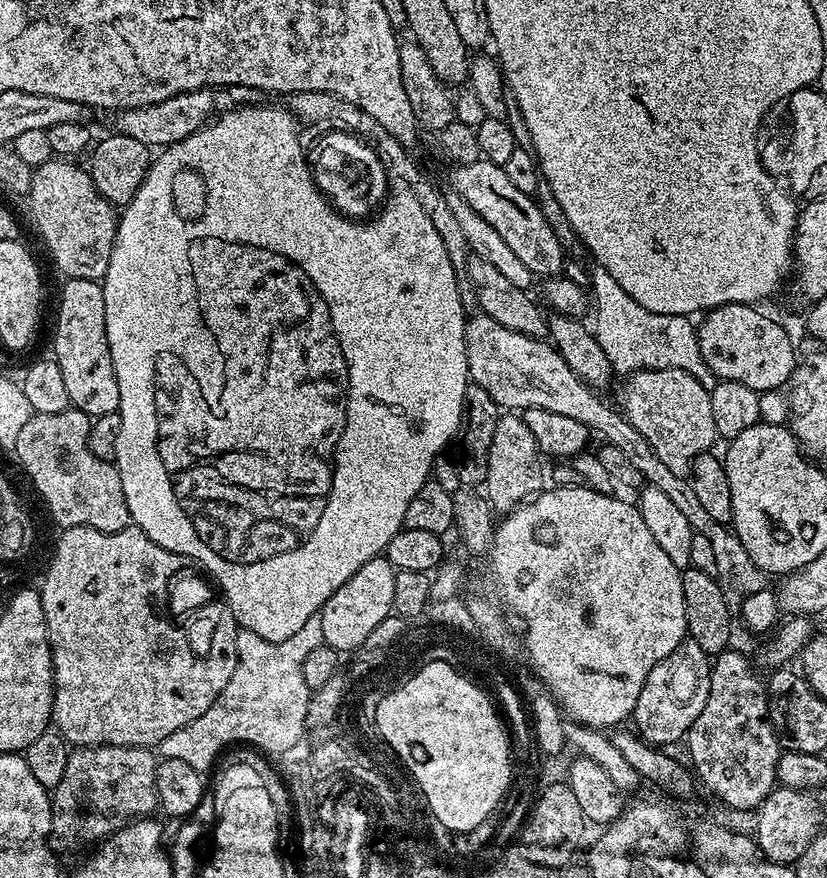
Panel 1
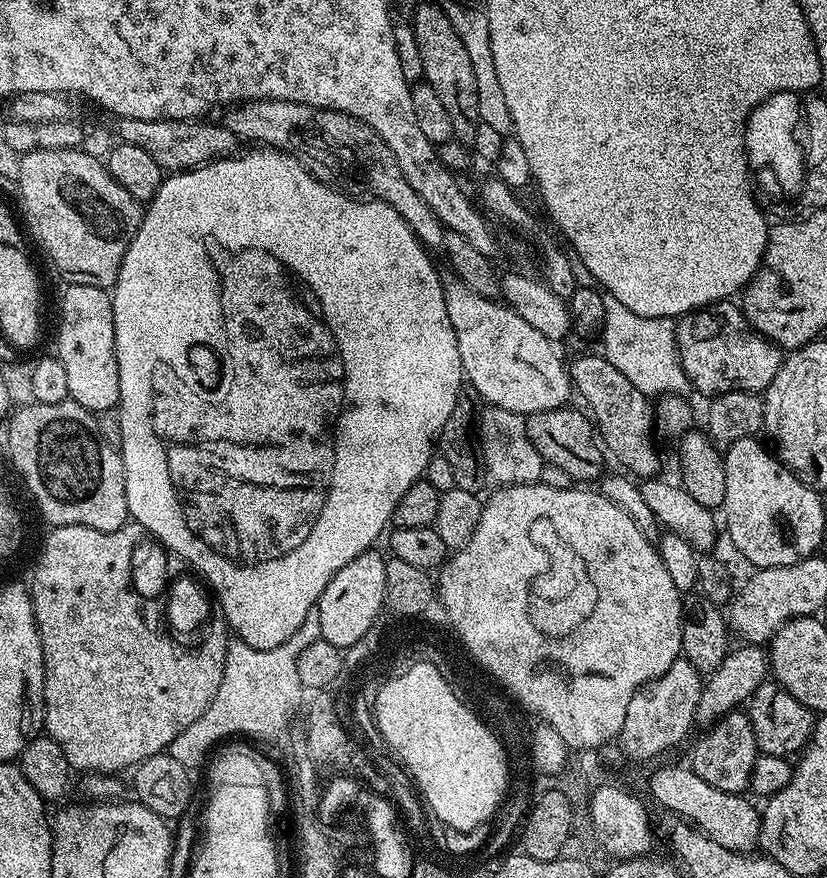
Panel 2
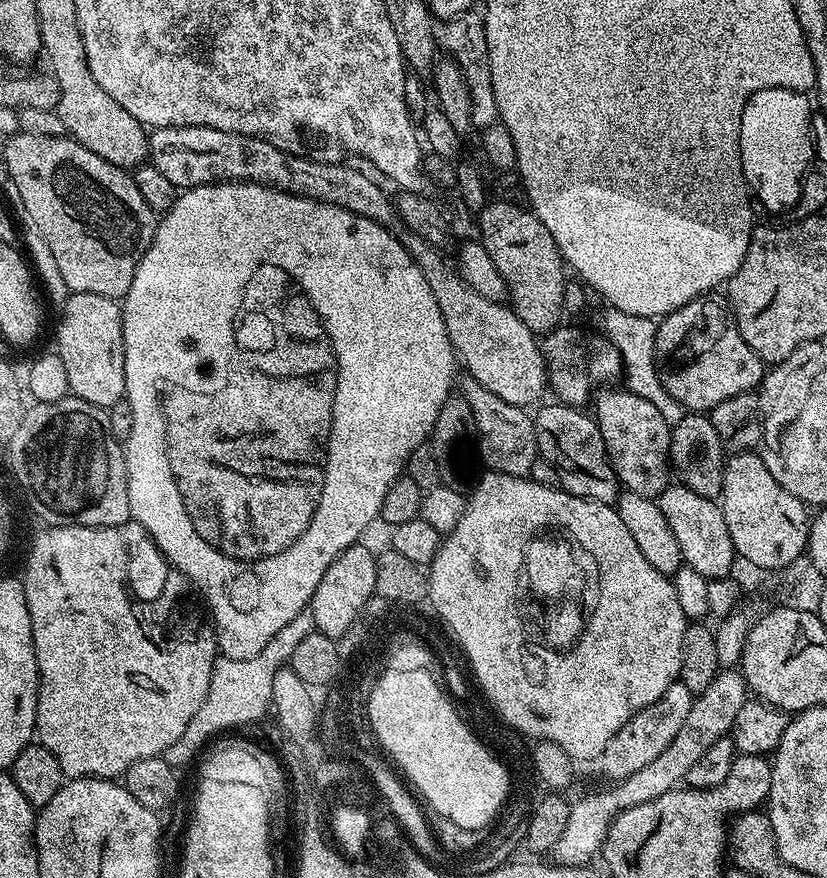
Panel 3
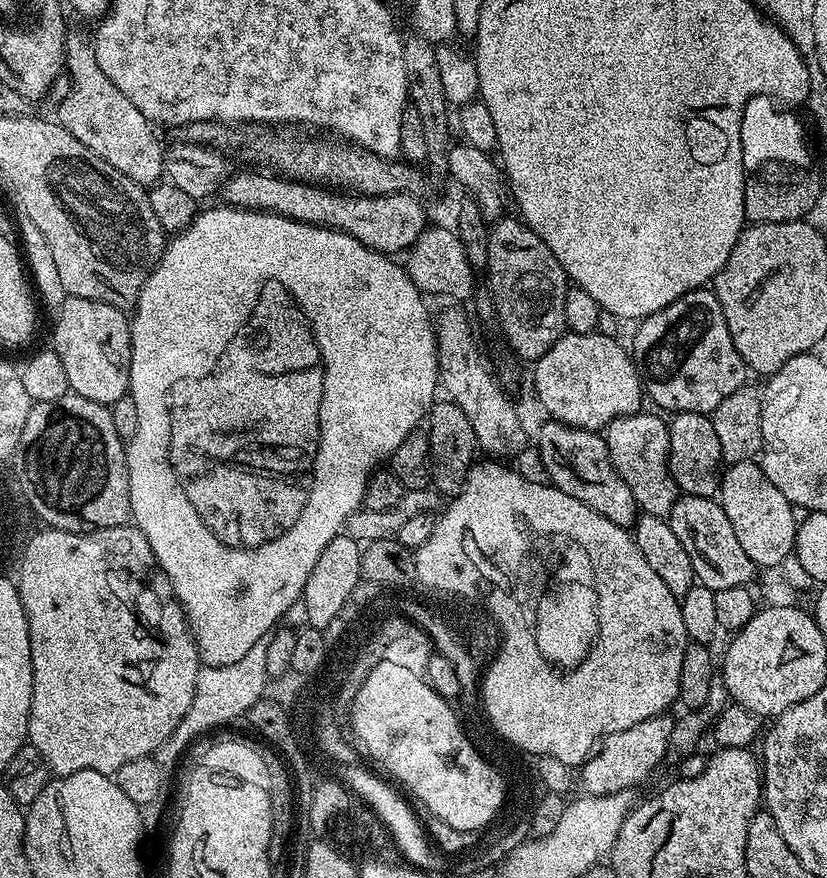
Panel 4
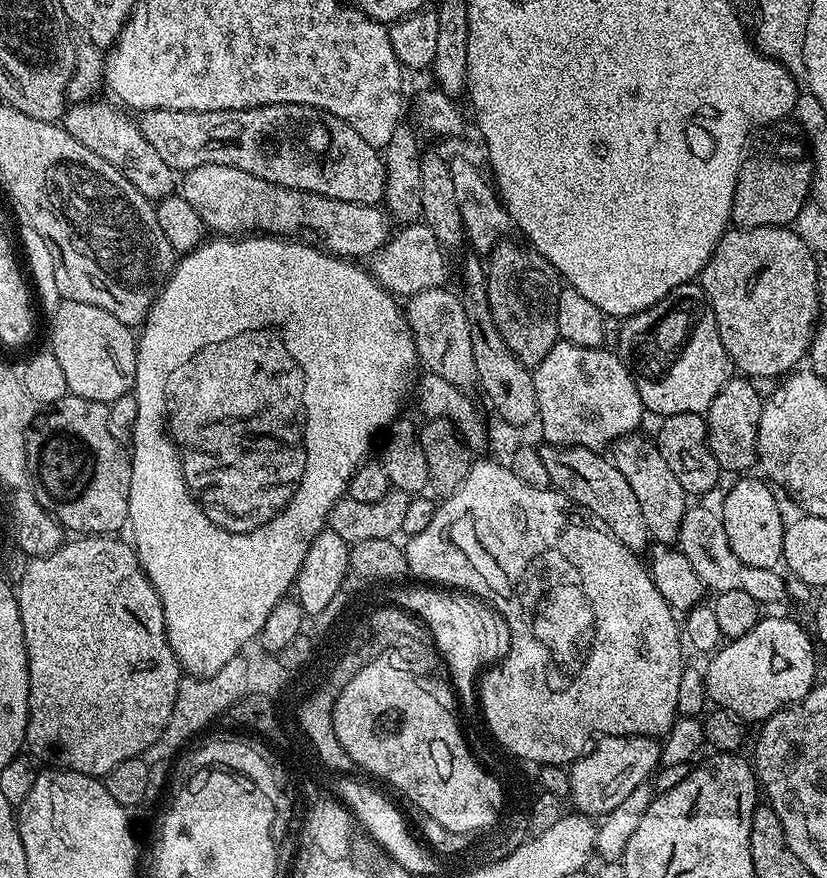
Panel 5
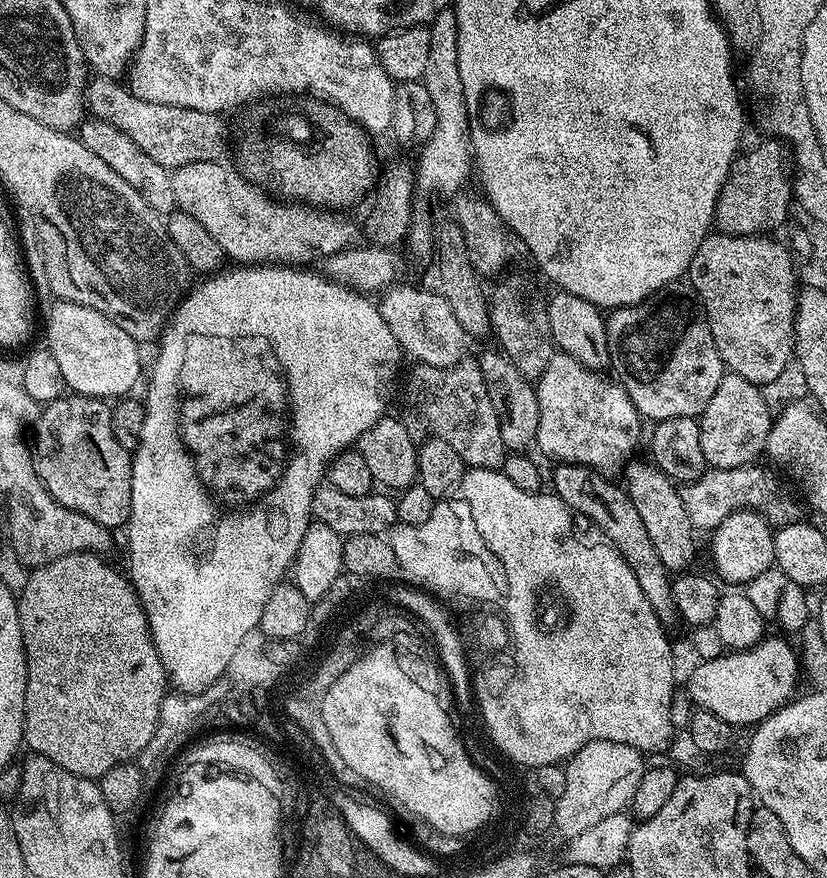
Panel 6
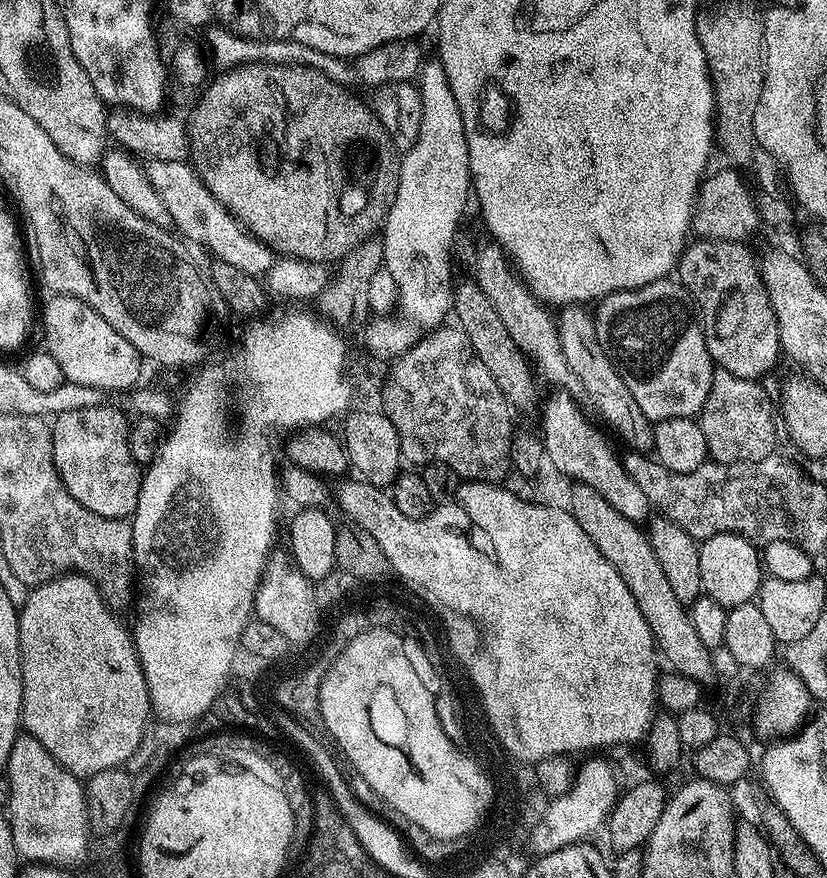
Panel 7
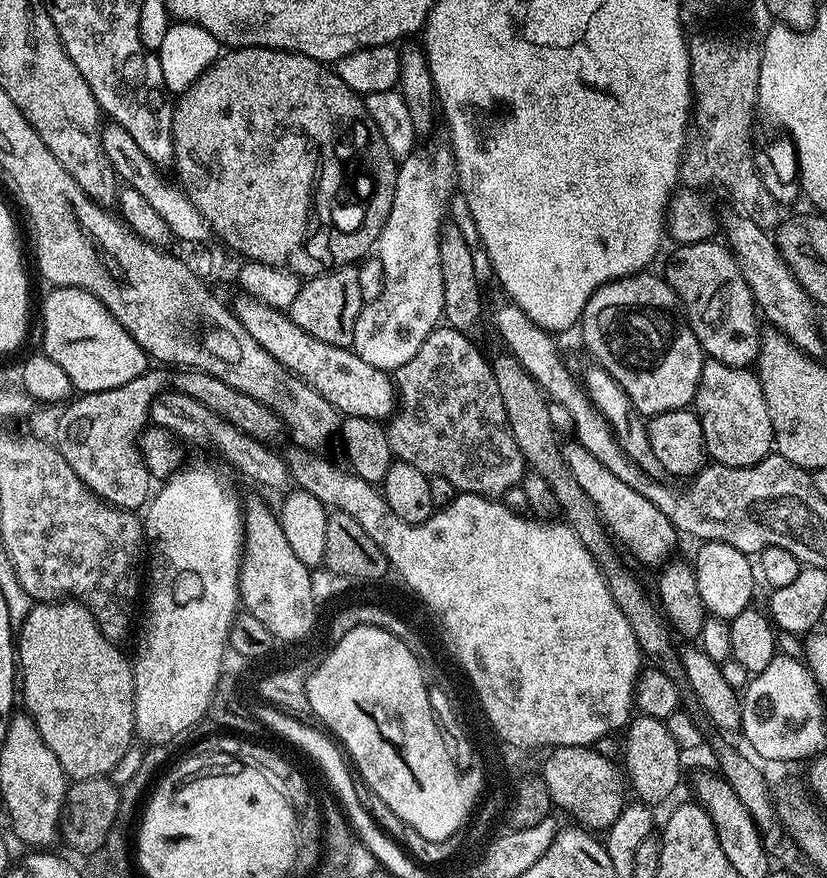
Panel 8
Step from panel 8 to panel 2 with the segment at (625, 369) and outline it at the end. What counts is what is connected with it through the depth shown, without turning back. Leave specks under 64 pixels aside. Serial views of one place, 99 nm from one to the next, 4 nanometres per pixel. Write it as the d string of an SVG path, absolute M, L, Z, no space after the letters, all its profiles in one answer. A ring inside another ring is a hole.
M717 302L707 308L685 311L676 320L676 345L688 380L708 398L723 392L763 393L778 374L782 352L770 340L756 335L744 313L732 302Z

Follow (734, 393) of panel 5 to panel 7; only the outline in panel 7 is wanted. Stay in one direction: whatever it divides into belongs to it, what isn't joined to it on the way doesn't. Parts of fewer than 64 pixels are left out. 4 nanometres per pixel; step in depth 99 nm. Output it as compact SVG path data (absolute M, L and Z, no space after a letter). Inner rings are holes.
M716 368L710 394L698 417L702 434L706 434L709 457L718 464L749 464L773 455L778 420L772 417L772 402L773 397L763 383L738 378L724 368Z

